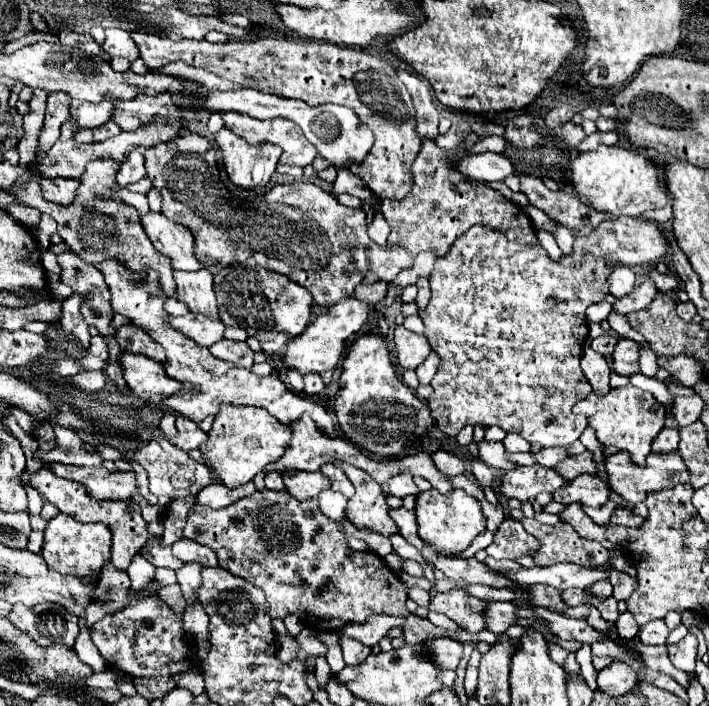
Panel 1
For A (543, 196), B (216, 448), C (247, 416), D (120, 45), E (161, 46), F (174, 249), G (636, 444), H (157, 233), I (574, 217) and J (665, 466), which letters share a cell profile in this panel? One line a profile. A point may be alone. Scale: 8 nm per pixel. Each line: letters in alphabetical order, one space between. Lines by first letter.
A I
B C
D
E
F H
G
J

